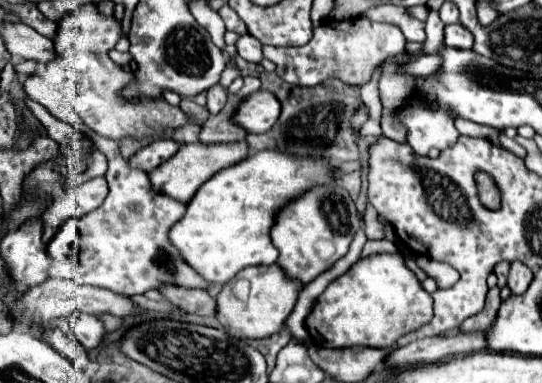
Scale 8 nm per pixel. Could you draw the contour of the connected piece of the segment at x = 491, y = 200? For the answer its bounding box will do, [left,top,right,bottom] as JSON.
[474,171,500,209]

